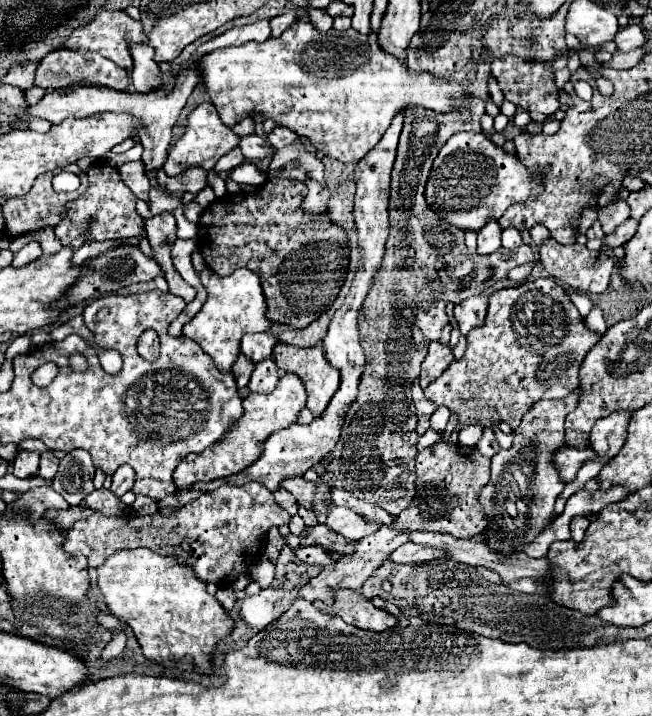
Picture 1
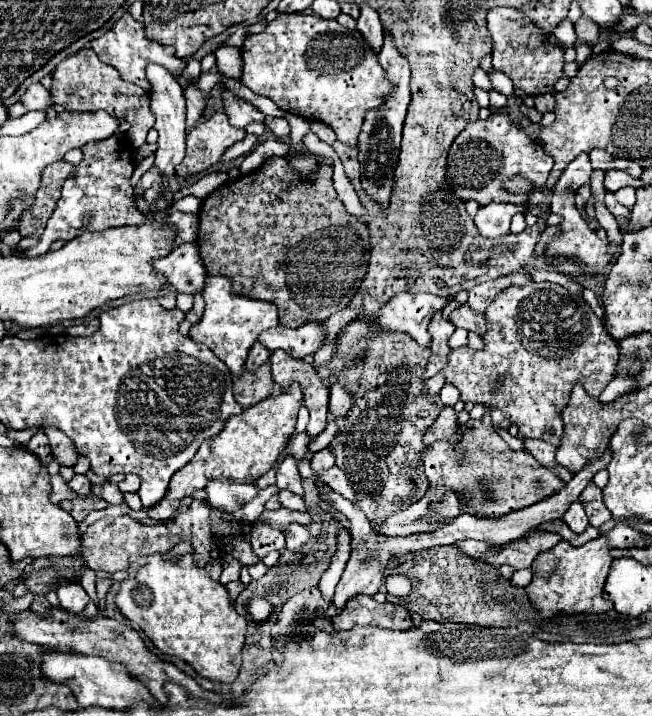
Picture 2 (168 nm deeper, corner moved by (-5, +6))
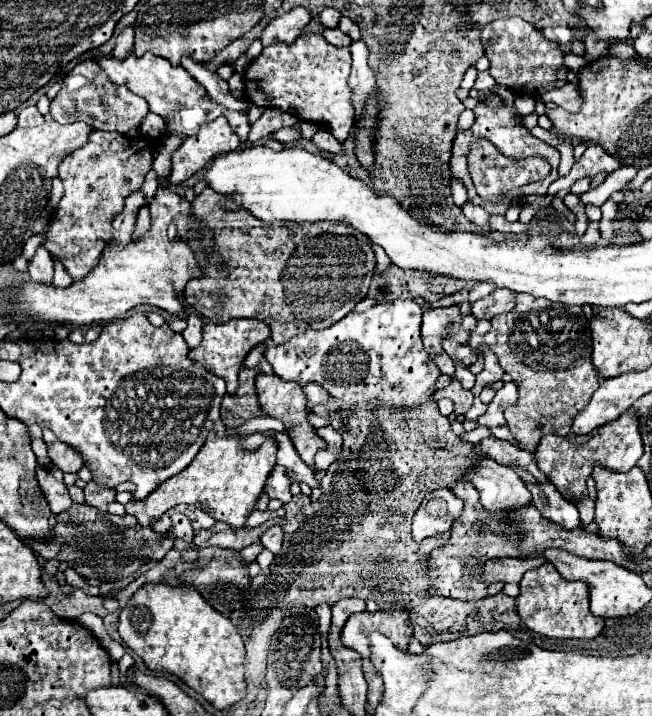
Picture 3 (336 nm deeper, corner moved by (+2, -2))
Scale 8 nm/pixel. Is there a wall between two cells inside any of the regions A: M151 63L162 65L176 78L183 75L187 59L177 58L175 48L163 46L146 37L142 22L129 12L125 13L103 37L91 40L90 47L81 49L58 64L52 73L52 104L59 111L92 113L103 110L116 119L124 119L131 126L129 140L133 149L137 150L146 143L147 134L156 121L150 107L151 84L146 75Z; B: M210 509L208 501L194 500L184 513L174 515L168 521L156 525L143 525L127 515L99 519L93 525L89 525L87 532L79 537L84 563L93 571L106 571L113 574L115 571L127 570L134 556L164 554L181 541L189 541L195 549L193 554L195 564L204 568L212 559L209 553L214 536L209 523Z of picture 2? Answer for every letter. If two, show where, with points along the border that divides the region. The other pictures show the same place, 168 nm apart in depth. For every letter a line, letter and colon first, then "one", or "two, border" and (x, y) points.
A: two, border (91, 47), (124, 80), (133, 82), (149, 92)
B: one

